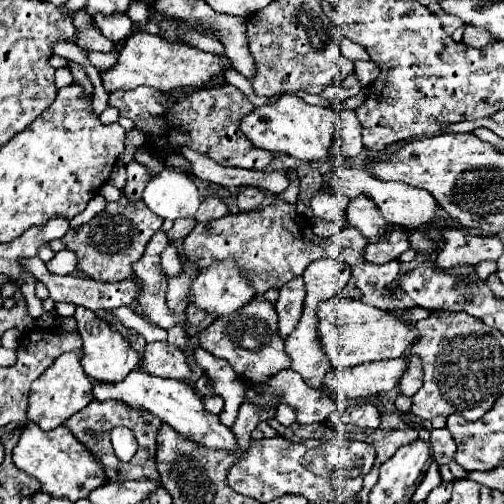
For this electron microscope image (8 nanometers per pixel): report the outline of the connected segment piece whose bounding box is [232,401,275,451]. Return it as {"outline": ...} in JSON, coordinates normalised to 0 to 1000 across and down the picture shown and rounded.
{"outline":[[[486,796],[478,804],[478,823],[470,827],[460,847],[468,873],[476,873],[476,889],[484,889],[484,895],[494,889],[494,875],[498,873],[502,851],[516,837],[530,835],[534,827],[542,827],[542,819],[546,819],[546,812],[522,815],[510,804],[498,804],[494,796]]]}

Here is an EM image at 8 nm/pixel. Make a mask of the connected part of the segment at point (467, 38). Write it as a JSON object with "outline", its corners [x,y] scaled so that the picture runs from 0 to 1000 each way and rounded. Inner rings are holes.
{"outline":[[[923,54],[923,65],[919,65],[919,85],[931,89],[931,93],[942,93],[942,97],[954,97],[970,85],[978,85],[982,77],[962,62],[962,58],[950,58],[950,54]]]}

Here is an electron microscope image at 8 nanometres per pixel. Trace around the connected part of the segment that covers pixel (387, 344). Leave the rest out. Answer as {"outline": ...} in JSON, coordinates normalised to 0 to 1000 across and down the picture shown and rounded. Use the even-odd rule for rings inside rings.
{"outline":[[[669,585],[629,609],[629,657],[641,700],[665,732],[704,728],[732,716],[764,716],[800,708],[808,688],[823,677],[823,657],[812,653],[784,621],[724,605],[716,597]]]}

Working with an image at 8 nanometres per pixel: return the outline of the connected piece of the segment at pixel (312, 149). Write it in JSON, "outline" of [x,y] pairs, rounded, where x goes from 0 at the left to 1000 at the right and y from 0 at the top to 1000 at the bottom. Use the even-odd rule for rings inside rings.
{"outline":[[[554,188],[554,196],[526,204],[518,212],[506,212],[498,224],[490,224],[478,240],[474,240],[474,260],[506,288],[518,296],[534,296],[546,304],[569,304],[581,308],[589,315],[605,315],[605,319],[653,319],[665,315],[657,312],[657,288],[665,276],[665,252],[669,252],[669,224],[657,212],[621,212],[609,208],[597,192],[589,188]]]}

